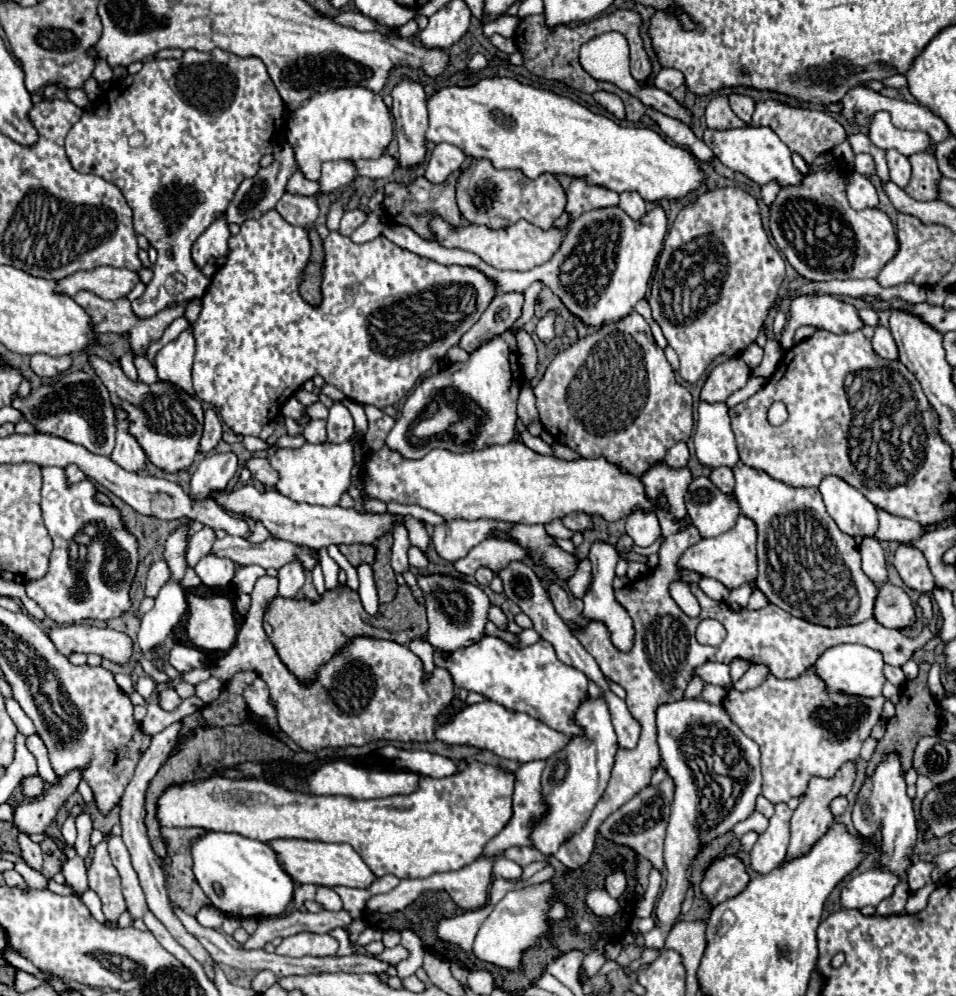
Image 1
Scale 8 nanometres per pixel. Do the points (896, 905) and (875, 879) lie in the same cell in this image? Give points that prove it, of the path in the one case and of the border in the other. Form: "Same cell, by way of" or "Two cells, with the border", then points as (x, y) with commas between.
Two cells, with the border (876, 907), (882, 900), (887, 900), (892, 896), (896, 886), (905, 878)

